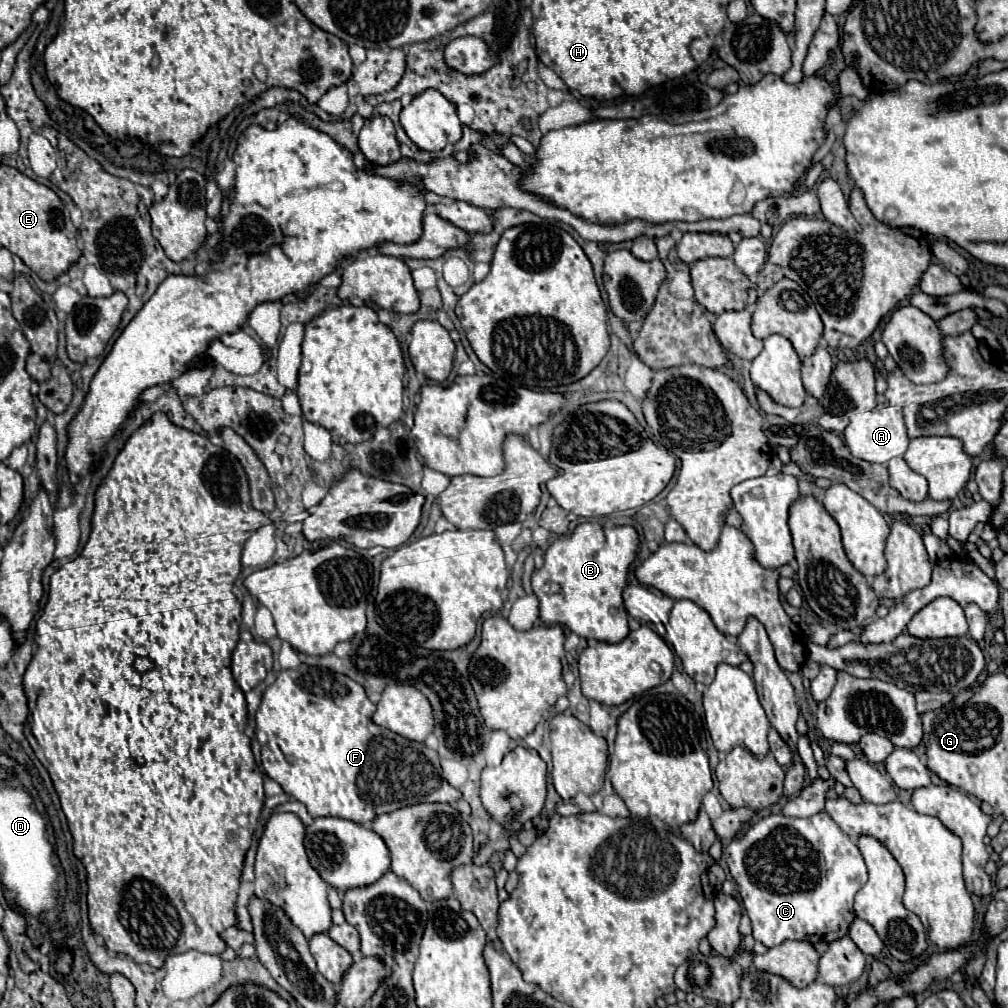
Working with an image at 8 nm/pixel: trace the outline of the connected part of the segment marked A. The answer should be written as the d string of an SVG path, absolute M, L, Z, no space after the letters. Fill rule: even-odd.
M888 405L882 409L872 409L872 411L850 415L850 423L844 429L844 443L848 445L854 457L860 457L870 463L888 463L892 457L904 455L910 439L906 435L902 409Z

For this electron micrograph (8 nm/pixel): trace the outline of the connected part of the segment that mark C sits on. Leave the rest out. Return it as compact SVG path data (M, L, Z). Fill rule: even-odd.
M826 811L806 819L786 817L782 813L762 817L758 823L750 825L746 833L734 837L728 843L726 863L738 891L742 891L742 903L754 929L752 935L766 947L776 947L786 939L830 943L844 937L856 917L852 909L854 895L868 879L866 865L856 843L846 837L846 833L832 821Z

